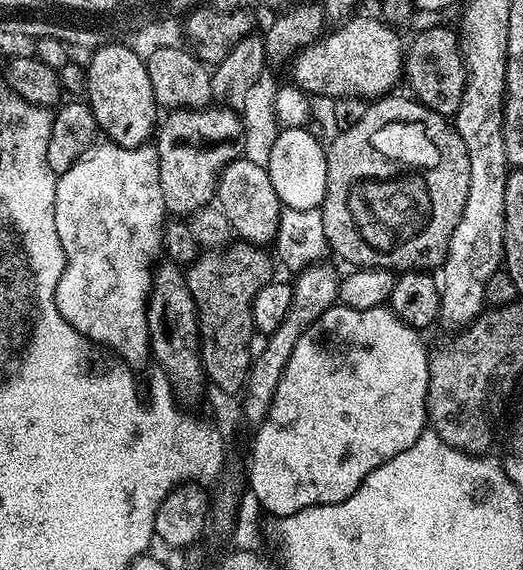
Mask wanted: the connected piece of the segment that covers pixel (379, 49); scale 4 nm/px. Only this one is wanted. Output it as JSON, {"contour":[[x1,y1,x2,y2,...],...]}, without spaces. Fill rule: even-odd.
{"contour":[[352,16,335,30,304,47,290,59,290,81,308,95,320,94,323,98,338,100,357,98,374,100,392,93,391,85,400,81,403,72,404,47,399,47,399,38,390,25,374,18]]}

